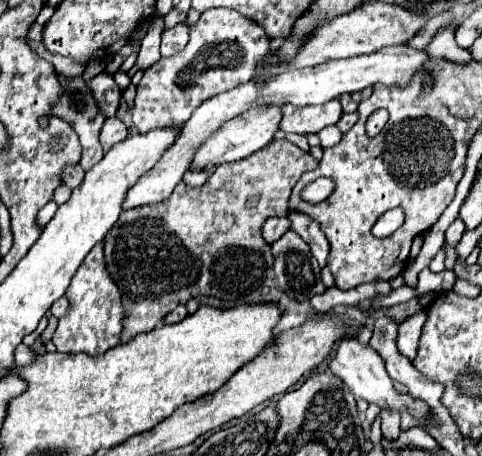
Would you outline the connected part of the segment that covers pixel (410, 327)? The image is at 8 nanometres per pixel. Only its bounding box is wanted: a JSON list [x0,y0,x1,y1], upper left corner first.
[397,313,427,359]

